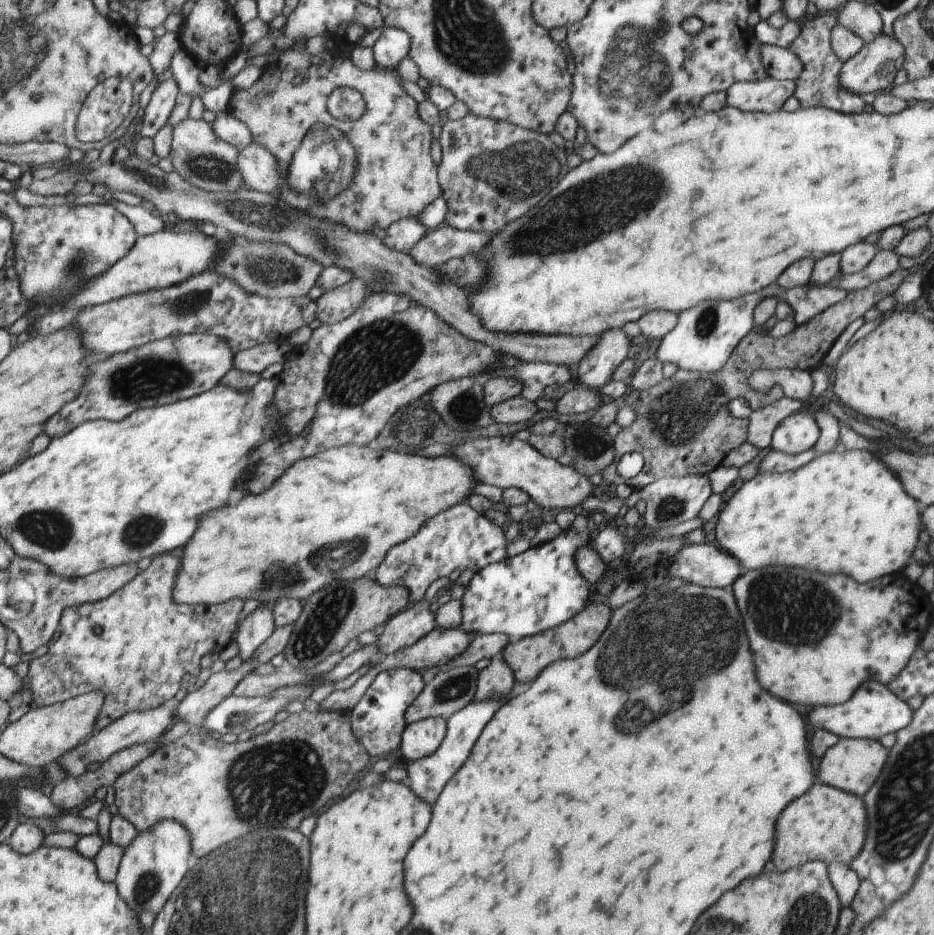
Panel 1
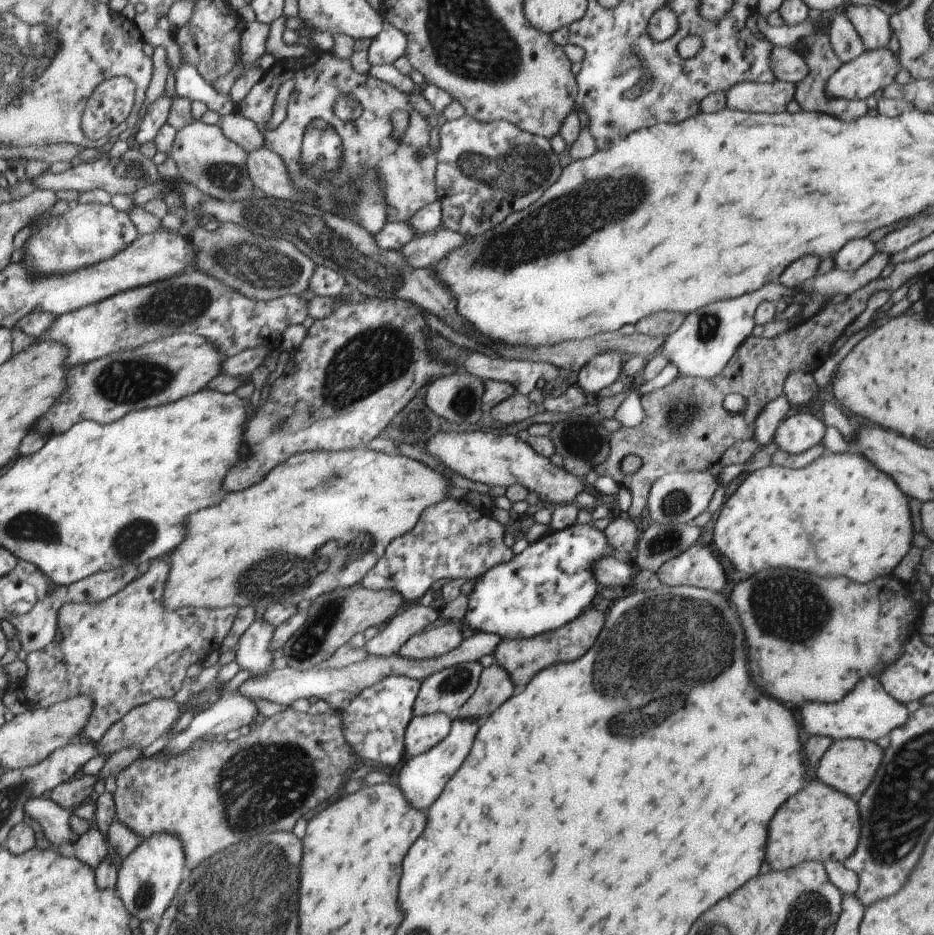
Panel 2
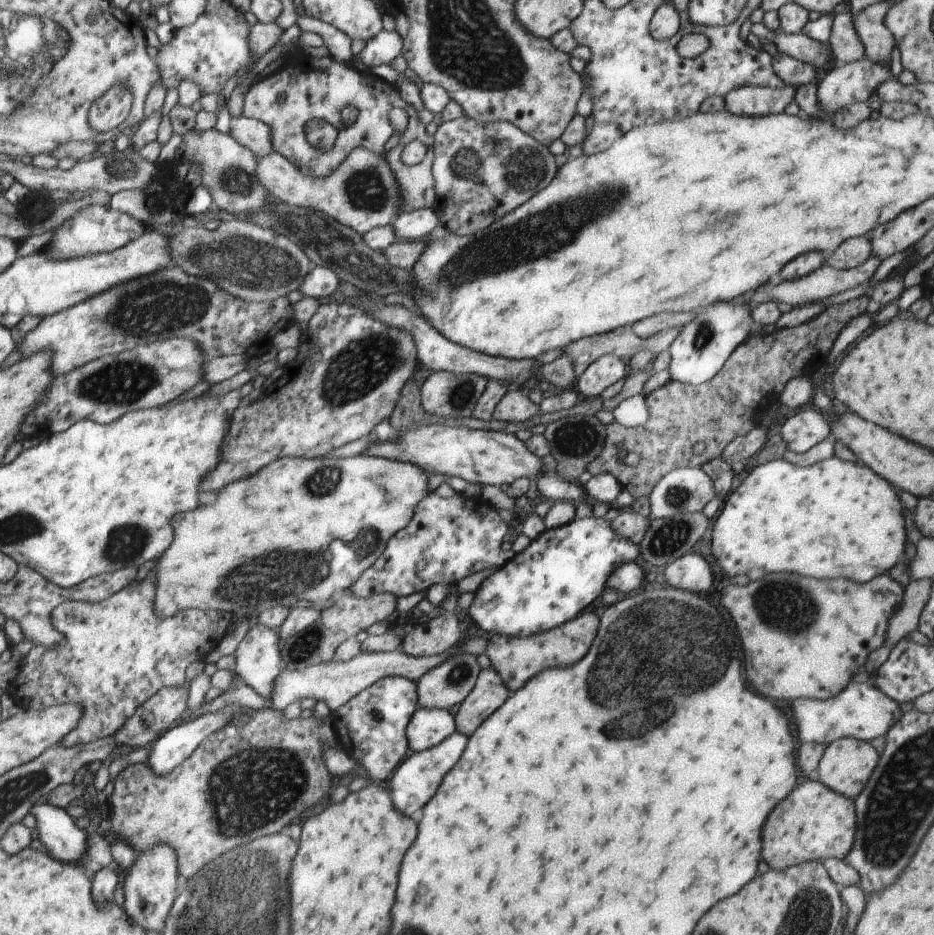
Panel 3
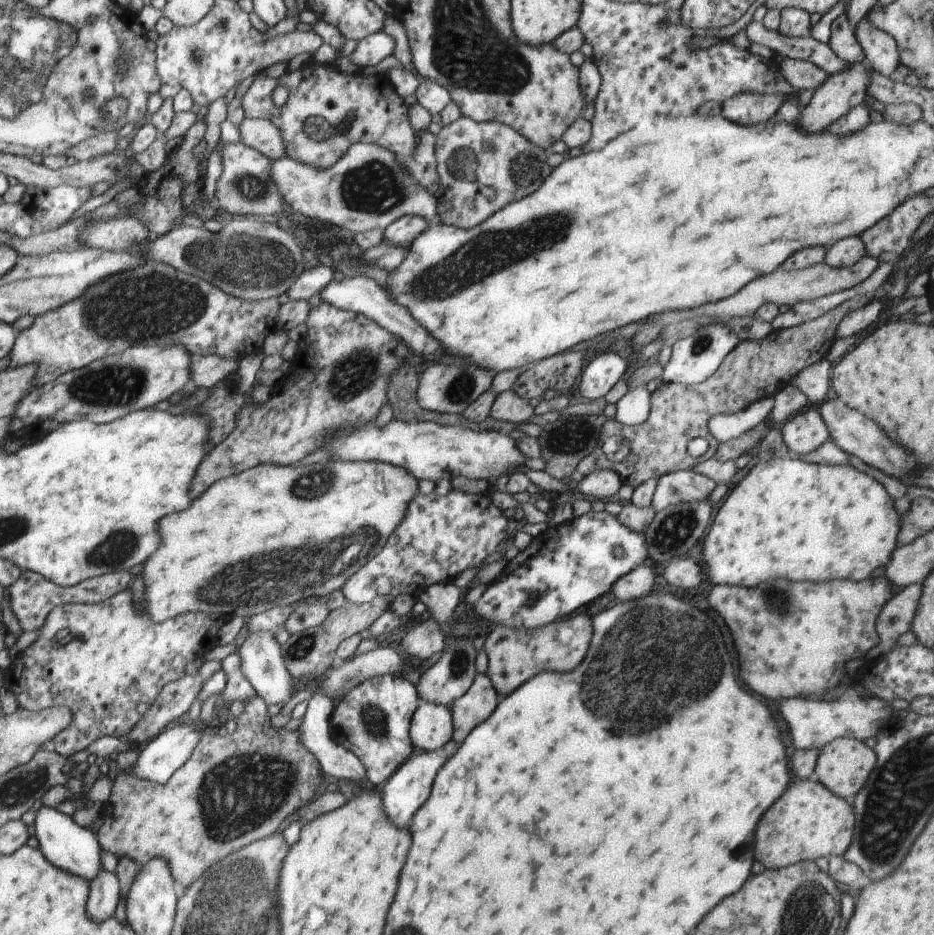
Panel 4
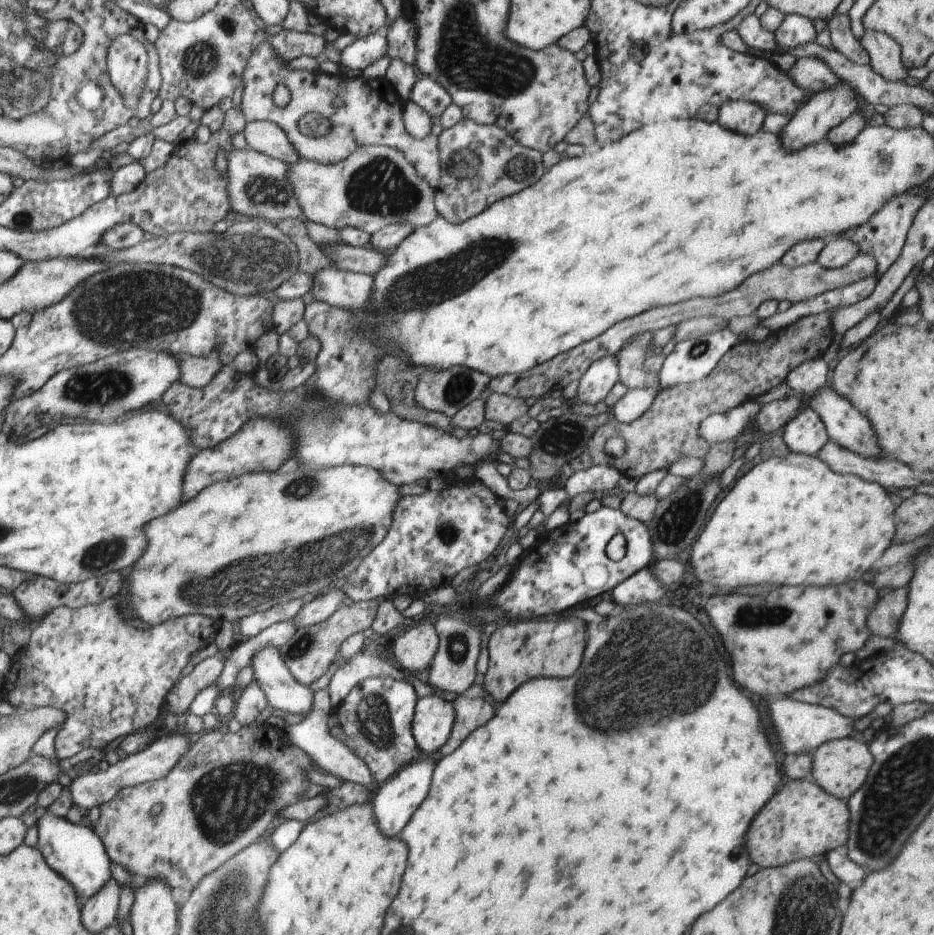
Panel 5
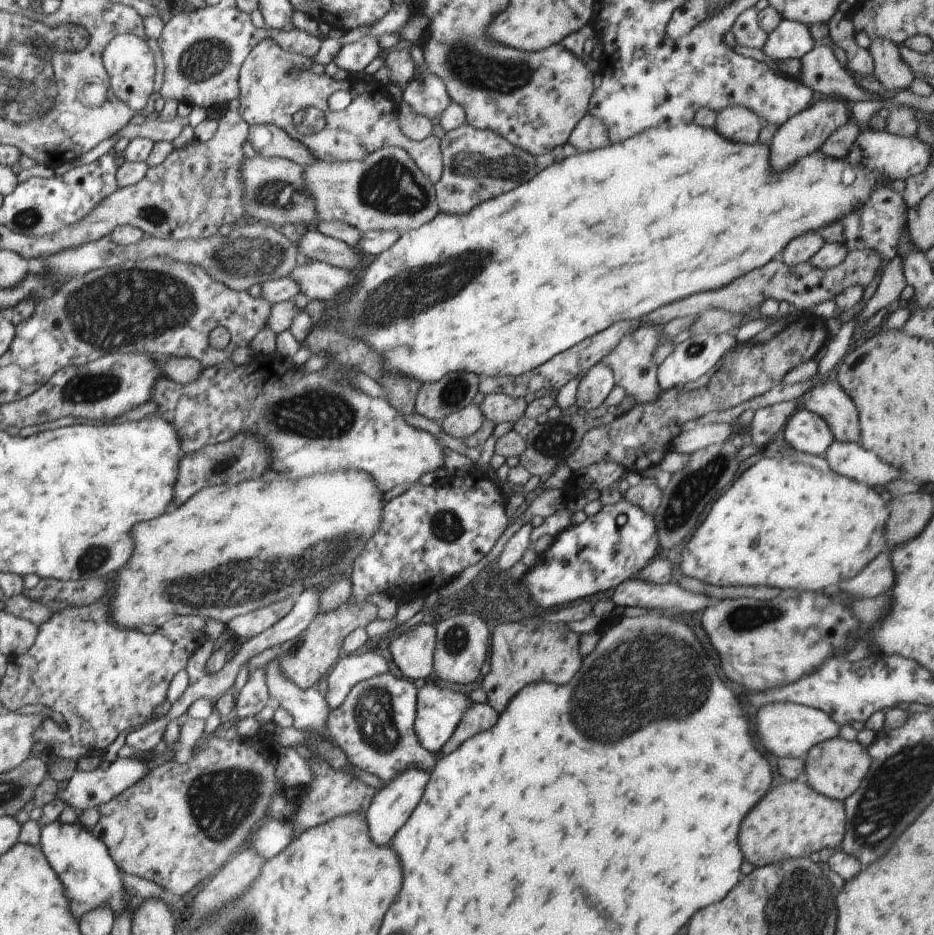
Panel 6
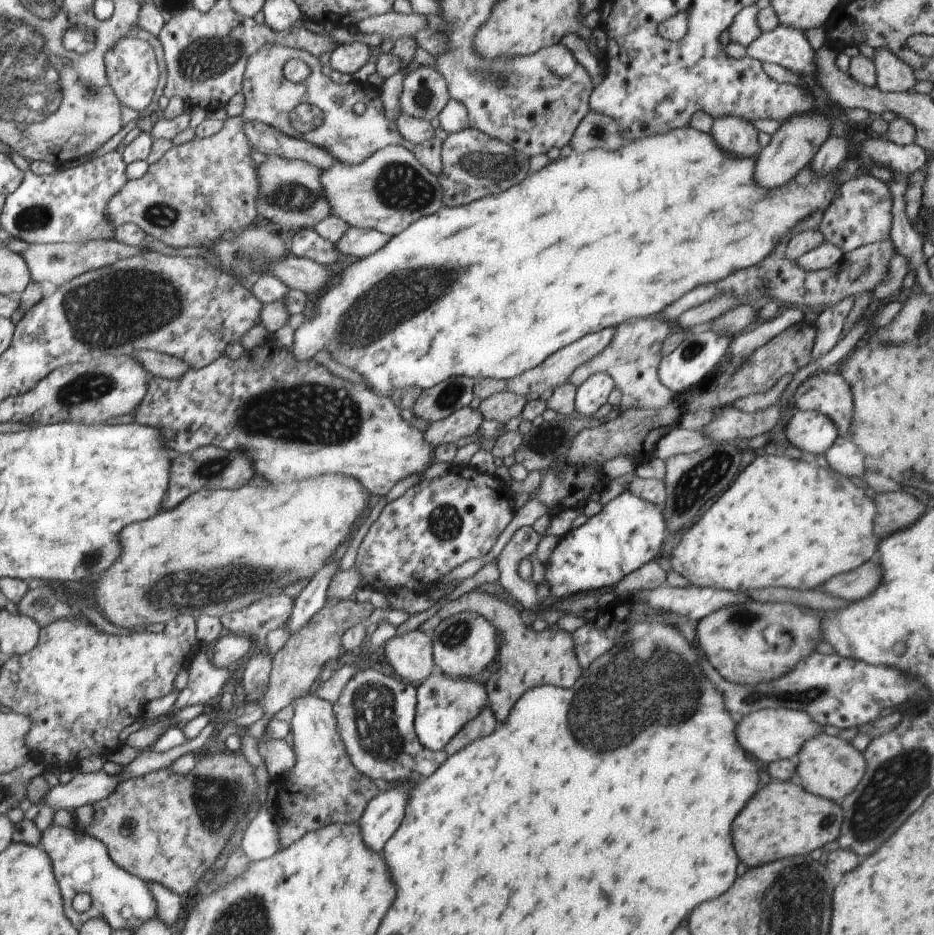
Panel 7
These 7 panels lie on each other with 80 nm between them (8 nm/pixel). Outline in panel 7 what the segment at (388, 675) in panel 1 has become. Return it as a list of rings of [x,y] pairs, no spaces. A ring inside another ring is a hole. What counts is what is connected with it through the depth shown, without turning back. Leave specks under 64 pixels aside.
[[[360,669],[346,688],[341,692],[338,702],[333,704],[336,730],[344,743],[352,764],[363,775],[374,780],[387,780],[392,784],[406,781],[418,772],[420,776],[429,777],[448,758],[445,750],[433,751],[418,740],[415,733],[415,714],[417,707],[417,689],[412,684],[404,684],[396,676],[388,676],[378,670]]]

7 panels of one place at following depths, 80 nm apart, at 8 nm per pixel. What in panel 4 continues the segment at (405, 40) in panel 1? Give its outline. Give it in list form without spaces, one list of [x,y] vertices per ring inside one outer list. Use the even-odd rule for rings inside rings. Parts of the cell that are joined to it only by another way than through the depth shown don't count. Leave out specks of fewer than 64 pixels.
[[[378,32],[350,45],[350,62],[361,68],[376,66],[394,52],[394,38],[386,32]]]

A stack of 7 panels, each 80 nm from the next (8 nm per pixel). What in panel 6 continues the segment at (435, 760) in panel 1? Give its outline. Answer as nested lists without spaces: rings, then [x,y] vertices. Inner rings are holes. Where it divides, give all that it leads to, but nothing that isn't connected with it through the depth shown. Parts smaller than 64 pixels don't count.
[[[412,767],[400,773],[389,783],[385,783],[383,788],[376,792],[366,812],[369,836],[375,845],[388,845],[392,842],[396,832],[400,830],[400,827],[410,818],[412,811],[418,806],[430,777],[430,771]]]

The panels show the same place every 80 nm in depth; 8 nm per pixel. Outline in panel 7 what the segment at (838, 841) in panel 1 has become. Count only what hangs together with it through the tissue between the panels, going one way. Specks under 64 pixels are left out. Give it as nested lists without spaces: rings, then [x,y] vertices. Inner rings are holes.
[[[797,780],[766,784],[732,824],[738,858],[746,866],[760,866],[788,856],[806,856],[842,834],[843,810],[839,802],[808,792]]]

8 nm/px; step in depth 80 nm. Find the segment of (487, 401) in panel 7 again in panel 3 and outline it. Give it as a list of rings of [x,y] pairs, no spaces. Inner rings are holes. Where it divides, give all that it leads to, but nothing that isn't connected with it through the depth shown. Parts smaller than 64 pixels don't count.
[[[512,387],[497,403],[493,411],[493,419],[519,423],[525,422],[539,413],[538,405],[531,402],[522,390]]]

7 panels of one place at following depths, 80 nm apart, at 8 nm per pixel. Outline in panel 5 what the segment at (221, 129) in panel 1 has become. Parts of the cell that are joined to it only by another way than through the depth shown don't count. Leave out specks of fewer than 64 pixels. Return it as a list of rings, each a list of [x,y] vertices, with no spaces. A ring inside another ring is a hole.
[[[246,122],[244,138],[248,144],[247,147],[271,158],[289,164],[302,160],[300,152],[294,148],[294,144],[290,142],[288,136],[274,122]]]

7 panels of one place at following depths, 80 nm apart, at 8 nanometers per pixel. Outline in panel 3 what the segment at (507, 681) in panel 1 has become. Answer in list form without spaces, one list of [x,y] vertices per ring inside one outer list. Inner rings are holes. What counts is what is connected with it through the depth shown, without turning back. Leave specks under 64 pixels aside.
[[[494,668],[481,669],[472,692],[455,710],[455,730],[470,737],[509,698],[508,688]]]

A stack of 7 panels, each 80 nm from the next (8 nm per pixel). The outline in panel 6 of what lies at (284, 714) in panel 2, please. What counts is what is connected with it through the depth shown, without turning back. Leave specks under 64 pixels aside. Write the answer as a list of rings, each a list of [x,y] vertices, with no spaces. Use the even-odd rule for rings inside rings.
[[[265,666],[250,671],[245,686],[236,698],[236,714],[238,719],[256,716],[262,708],[271,704],[269,692],[265,683]],[[265,730],[258,732],[251,737],[240,736],[239,739],[229,740],[224,738],[214,737],[213,734],[207,735],[204,738],[199,738],[196,746],[196,751],[193,757],[186,763],[180,764],[177,760],[170,759],[160,766],[154,767],[147,775],[144,775],[134,786],[124,789],[119,795],[116,795],[110,802],[102,803],[96,810],[100,812],[99,821],[93,826],[93,834],[101,839],[110,851],[112,858],[117,866],[124,873],[136,875],[140,880],[148,880],[160,885],[163,889],[171,890],[178,896],[184,896],[186,892],[190,892],[194,886],[198,886],[202,880],[214,875],[217,870],[229,861],[229,858],[234,853],[238,853],[239,849],[245,845],[247,840],[251,840],[254,832],[261,826],[263,820],[268,816],[268,806],[272,802],[272,796],[276,790],[285,792],[288,787],[281,783],[277,777],[276,767],[271,761],[274,756],[274,744],[278,744],[277,736],[272,736]]]

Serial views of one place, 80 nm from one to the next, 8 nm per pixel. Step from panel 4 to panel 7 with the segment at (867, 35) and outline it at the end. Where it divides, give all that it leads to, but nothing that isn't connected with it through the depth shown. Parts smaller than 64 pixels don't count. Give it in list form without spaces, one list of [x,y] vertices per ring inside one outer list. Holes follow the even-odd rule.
[[[878,47],[873,56],[876,85],[885,93],[904,93],[916,84],[914,69],[900,60],[890,49]]]

